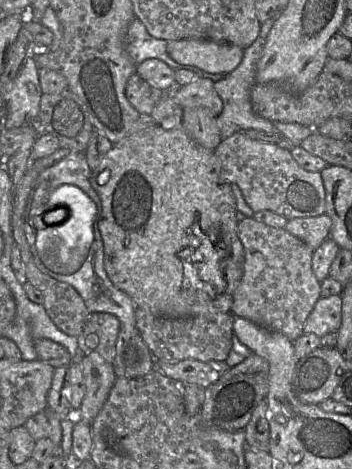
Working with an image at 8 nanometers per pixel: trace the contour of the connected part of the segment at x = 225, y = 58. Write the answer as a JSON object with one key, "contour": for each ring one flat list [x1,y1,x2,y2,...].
{"contour":[[204,39,167,40,170,57,183,65,194,65,208,73,229,74,241,63,244,49,231,43]]}

